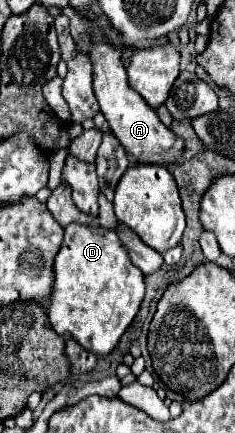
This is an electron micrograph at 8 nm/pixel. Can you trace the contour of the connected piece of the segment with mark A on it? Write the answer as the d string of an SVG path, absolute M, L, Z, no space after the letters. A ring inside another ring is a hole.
M93 32L91 38L93 38L93 46L89 48L89 54L91 54L91 60L95 64L95 70L93 70L95 72L93 74L95 76L93 78L95 96L99 98L101 112L107 118L115 138L139 162L159 164L159 166L169 166L169 164L179 162L183 158L183 152L185 152L185 140L181 136L177 136L175 132L171 132L159 120L157 112L127 84L125 66L121 62L121 50L103 42L103 36L97 32Z

